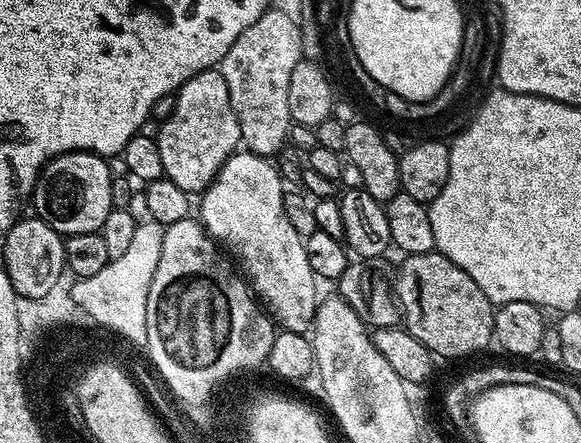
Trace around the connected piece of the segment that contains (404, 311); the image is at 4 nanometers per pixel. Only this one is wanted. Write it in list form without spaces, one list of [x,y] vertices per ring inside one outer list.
[[[435,250],[405,255],[403,259],[396,280],[394,276],[402,327],[431,350],[433,357],[460,360],[493,343],[496,308],[462,266],[454,266],[450,258]]]

